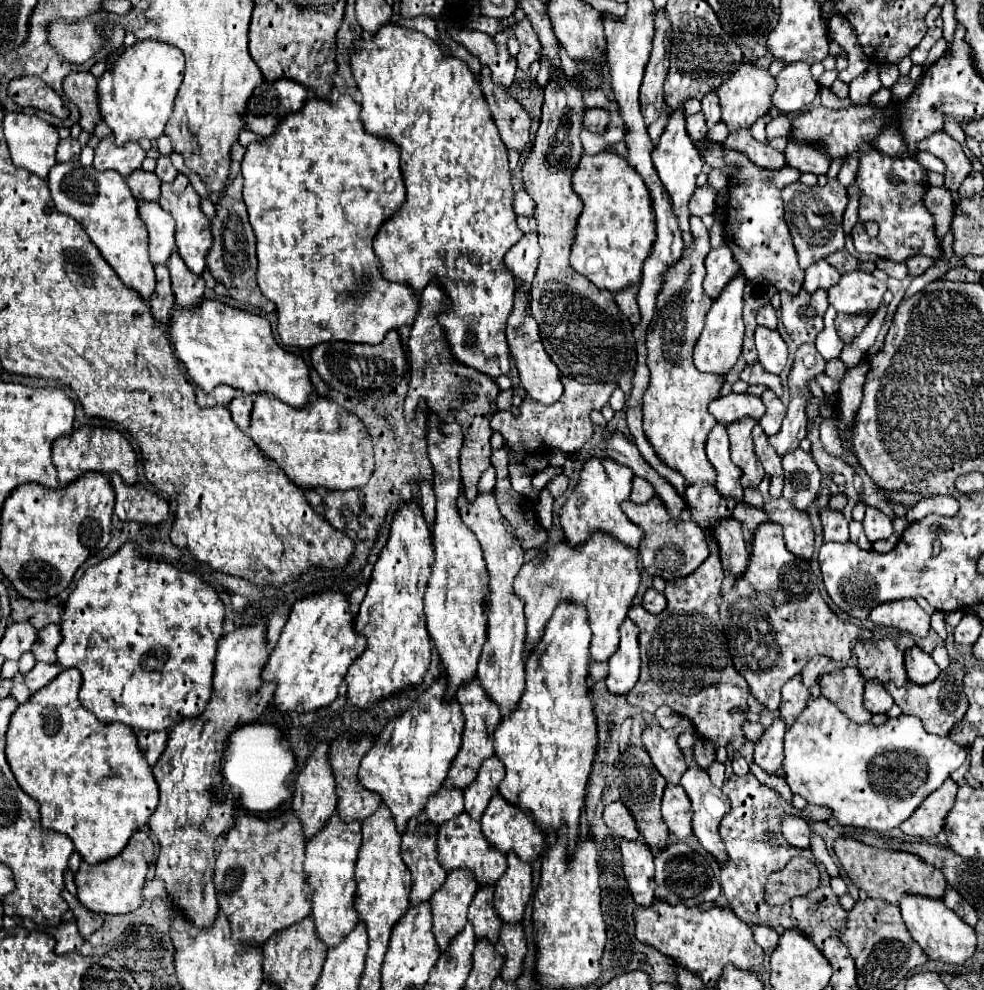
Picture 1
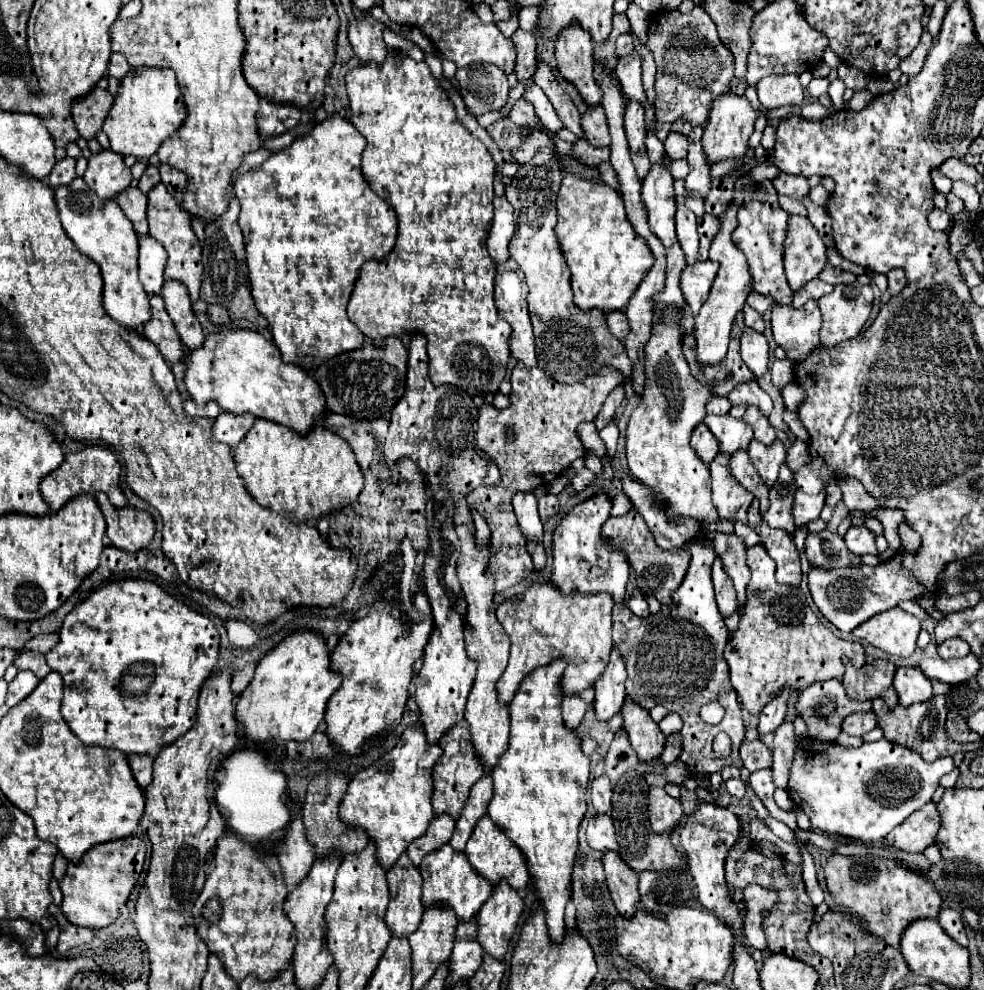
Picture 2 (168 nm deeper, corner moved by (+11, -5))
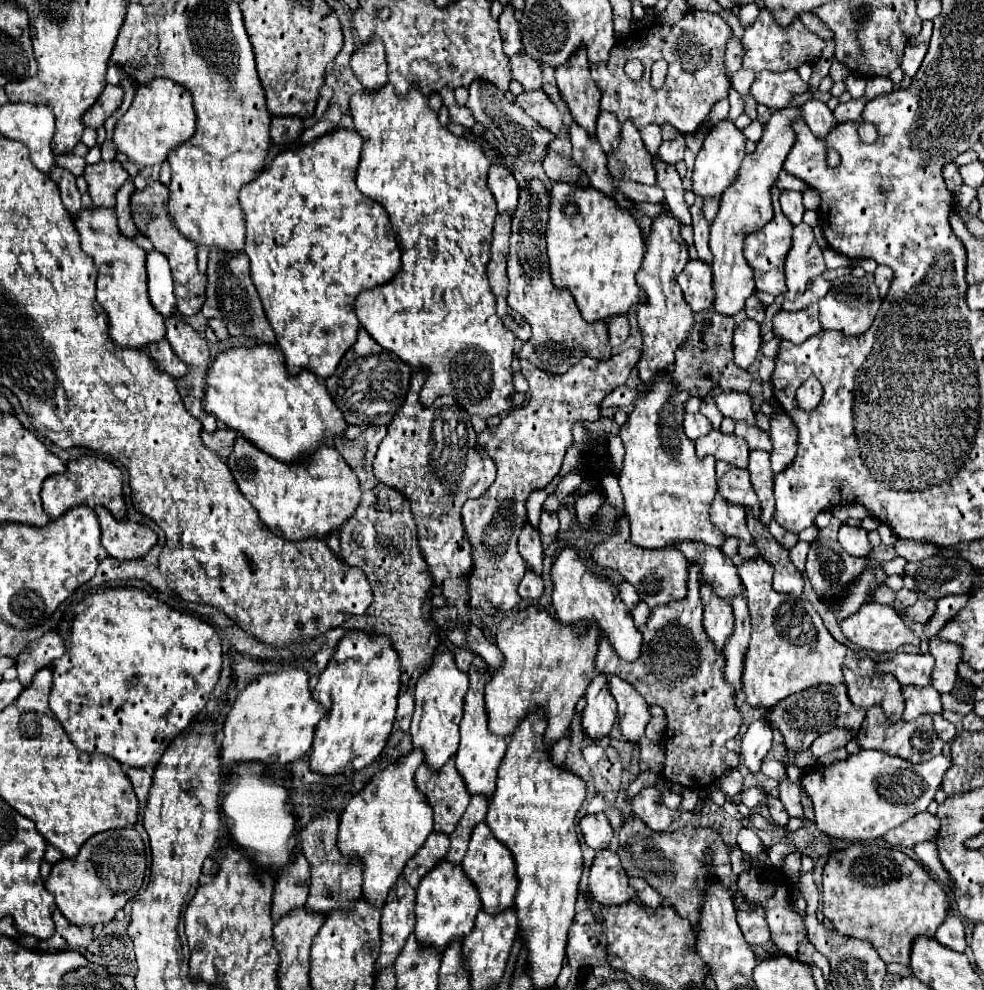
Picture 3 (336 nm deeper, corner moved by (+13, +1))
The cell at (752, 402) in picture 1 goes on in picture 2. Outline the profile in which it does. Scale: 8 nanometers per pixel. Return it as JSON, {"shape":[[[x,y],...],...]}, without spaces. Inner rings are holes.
{"shape":[[[708,414],[704,418],[710,432],[716,436],[720,444],[720,454],[732,456],[736,450],[746,450],[752,440],[752,428],[744,424],[744,420],[736,420],[732,416],[714,416]]]}

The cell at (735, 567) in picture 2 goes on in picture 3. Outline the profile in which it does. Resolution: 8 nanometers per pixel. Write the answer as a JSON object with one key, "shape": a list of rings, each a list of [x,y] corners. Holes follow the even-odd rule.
{"shape":[[[734,598],[734,634],[726,644],[726,680],[734,686],[734,692],[740,690],[740,674],[742,674],[742,658],[746,654],[750,642],[750,614],[746,598]]]}

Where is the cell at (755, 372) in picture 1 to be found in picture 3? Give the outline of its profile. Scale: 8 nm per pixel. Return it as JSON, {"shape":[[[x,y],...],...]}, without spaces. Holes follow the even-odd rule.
{"shape":[[[724,392],[716,396],[716,404],[724,416],[732,416],[734,420],[746,420],[748,424],[756,424],[756,412],[752,408],[752,398],[748,394]]]}

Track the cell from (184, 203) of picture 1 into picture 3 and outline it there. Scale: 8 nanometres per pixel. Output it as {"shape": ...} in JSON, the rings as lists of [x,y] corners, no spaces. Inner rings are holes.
{"shape":[[[154,182],[146,190],[136,190],[132,194],[132,218],[136,222],[136,228],[148,236],[156,250],[166,254],[172,268],[174,278],[174,296],[176,306],[182,316],[196,314],[204,304],[204,288],[206,288],[206,276],[198,272],[196,268],[196,244],[192,244],[186,236],[178,232],[174,226],[174,220],[168,214],[168,188],[162,182]]]}

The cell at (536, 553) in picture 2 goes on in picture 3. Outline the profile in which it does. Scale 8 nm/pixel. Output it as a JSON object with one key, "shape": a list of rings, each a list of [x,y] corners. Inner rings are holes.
{"shape":[[[526,572],[524,578],[522,578],[522,582],[520,582],[520,588],[518,588],[520,596],[522,598],[534,598],[534,600],[538,600],[542,596],[542,590],[544,590],[542,578],[536,572]]]}

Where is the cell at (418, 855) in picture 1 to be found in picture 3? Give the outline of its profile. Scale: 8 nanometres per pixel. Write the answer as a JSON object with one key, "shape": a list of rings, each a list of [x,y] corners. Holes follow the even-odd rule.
{"shape":[[[404,876],[392,886],[382,910],[382,948],[376,964],[376,974],[394,964],[408,936],[414,932],[414,896],[416,890]]]}

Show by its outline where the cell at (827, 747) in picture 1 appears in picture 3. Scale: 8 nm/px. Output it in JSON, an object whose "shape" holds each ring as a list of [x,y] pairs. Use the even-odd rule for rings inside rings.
{"shape":[[[860,750],[828,766],[814,764],[802,772],[800,782],[812,800],[816,826],[824,834],[844,840],[874,840],[904,824],[914,814],[924,812],[934,800],[948,768],[950,758],[942,754],[924,764],[912,764],[880,750]]]}

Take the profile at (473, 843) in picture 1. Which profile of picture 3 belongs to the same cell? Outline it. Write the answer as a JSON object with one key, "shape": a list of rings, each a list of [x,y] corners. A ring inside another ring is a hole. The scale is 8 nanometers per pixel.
{"shape":[[[448,860],[438,862],[432,870],[426,872],[426,876],[418,884],[418,896],[416,896],[416,938],[426,944],[434,946],[438,950],[446,948],[454,938],[464,938],[472,926],[476,912],[482,908],[478,902],[478,886],[470,882],[462,870],[462,866],[456,866]]]}

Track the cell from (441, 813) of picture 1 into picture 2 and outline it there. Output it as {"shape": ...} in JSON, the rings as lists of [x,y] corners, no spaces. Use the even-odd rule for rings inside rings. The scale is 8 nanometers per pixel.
{"shape":[[[436,816],[432,820],[432,824],[428,826],[428,832],[420,840],[414,840],[408,846],[408,858],[412,860],[412,864],[416,868],[420,868],[420,862],[426,854],[430,854],[450,842],[452,832],[454,832],[454,820],[450,816]]]}

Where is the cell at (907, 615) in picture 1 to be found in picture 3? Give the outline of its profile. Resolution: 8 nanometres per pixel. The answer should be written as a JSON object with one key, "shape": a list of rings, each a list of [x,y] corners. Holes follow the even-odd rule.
{"shape":[[[878,602],[864,604],[852,618],[842,620],[840,628],[850,642],[874,652],[896,652],[904,644],[920,642],[892,606]]]}

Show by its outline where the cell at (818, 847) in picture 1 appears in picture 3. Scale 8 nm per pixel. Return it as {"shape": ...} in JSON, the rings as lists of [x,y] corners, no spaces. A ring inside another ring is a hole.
{"shape":[[[768,794],[768,810],[770,810],[770,816],[774,822],[778,822],[780,826],[788,824],[788,812],[786,812],[784,804],[778,798],[772,798],[770,794]]]}

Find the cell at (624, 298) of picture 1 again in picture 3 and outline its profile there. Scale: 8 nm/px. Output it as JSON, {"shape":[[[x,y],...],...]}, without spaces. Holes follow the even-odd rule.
{"shape":[[[622,314],[622,318],[608,318],[606,320],[608,332],[610,332],[610,344],[616,348],[620,346],[628,334],[630,334],[630,326],[628,326],[628,318]]]}

